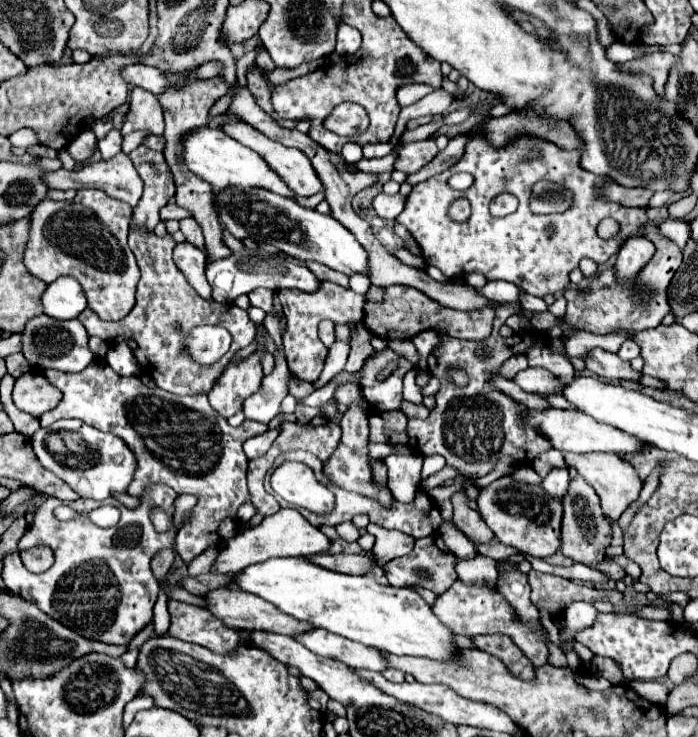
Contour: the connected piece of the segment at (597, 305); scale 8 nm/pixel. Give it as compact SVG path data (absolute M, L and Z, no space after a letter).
M654 225L646 227L644 237L648 237L656 245L656 255L644 267L644 273L640 273L640 281L636 281L636 285L632 285L632 289L616 289L614 273L612 273L612 269L606 269L602 275L598 275L592 281L588 295L580 297L580 291L568 289L564 293L564 297L568 301L568 309L566 309L564 319L568 321L568 325L574 325L576 329L584 329L584 331L598 333L598 335L610 333L614 329L642 331L642 329L650 329L650 327L660 325L662 317L670 311L666 289L670 285L672 275L676 273L676 269L682 263L682 253L672 241L662 239Z

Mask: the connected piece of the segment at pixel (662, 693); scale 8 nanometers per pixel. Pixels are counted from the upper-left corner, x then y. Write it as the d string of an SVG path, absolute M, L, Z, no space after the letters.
M630 681L628 687L654 705L666 705L668 695L670 695L670 689L658 681Z

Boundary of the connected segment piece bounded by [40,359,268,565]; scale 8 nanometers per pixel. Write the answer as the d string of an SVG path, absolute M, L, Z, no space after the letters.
M104 359L92 361L84 371L78 375L62 373L56 369L44 369L42 375L54 385L56 389L62 391L60 403L44 413L40 417L40 427L48 427L58 419L72 417L72 419L82 419L84 423L100 429L100 431L110 431L124 439L128 447L136 453L136 477L128 489L128 495L140 495L148 487L148 483L160 483L172 487L176 493L190 493L198 497L198 505L192 509L190 520L181 528L175 539L175 548L178 555L184 559L188 565L196 555L200 555L208 545L222 543L234 535L234 527L238 527L238 517L236 511L240 505L250 501L250 493L246 489L246 467L248 459L244 457L242 443L250 437L256 437L268 429L268 425L256 423L256 421L244 421L240 427L230 427L224 417L220 417L208 403L208 397L204 393L200 395L174 395L164 389L150 389L140 383L138 377L120 377L112 371L112 367Z

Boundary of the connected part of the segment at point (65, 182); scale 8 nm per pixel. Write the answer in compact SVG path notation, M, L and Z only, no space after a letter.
M118 153L116 157L108 159L108 161L98 161L98 163L86 163L82 169L74 169L74 171L66 171L66 169L58 169L56 173L48 173L46 177L48 185L52 189L100 189L106 195L126 201L128 205L136 205L138 199L141 198L143 192L142 179L138 175L138 171L134 169L130 157L126 153Z

